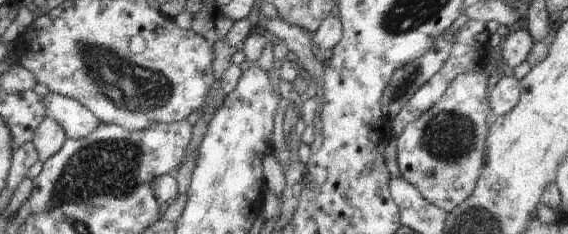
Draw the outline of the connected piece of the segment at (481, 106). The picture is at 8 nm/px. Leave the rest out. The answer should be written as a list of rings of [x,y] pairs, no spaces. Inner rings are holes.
[[[484,70],[459,75],[451,82],[439,102],[436,102],[435,106],[424,112],[415,122],[408,124],[399,138],[396,138],[400,175],[415,186],[427,202],[446,213],[455,210],[456,206],[471,196],[485,163],[486,136],[489,127],[487,116],[492,112],[488,99],[488,78]]]

